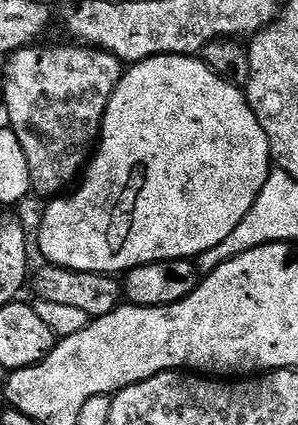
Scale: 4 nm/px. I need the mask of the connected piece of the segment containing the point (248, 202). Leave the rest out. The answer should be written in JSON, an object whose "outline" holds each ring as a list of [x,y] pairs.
{"outline":[[[193,55],[149,57],[140,63],[130,64],[124,70],[121,81],[107,106],[97,150],[88,162],[77,186],[66,197],[52,198],[48,202],[51,204],[44,209],[43,224],[39,227],[39,251],[47,258],[44,260],[54,267],[114,276],[146,263],[160,263],[166,259],[194,260],[209,249],[213,249],[213,245],[221,245],[221,241],[225,241],[225,237],[229,237],[229,233],[233,233],[233,229],[237,229],[237,225],[241,225],[241,221],[247,216],[249,209],[253,209],[261,189],[265,189],[265,181],[272,169],[273,160],[269,137],[265,133],[265,129],[261,129],[261,121],[257,121],[242,86],[230,83],[203,62],[202,58]]]}

